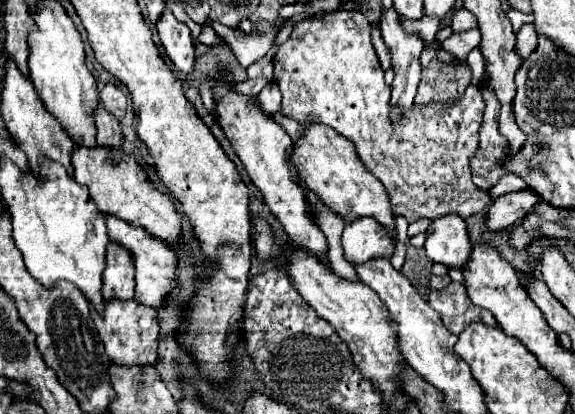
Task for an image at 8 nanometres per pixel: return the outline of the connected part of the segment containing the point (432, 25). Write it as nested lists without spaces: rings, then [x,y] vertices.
[[[402,17],[400,23],[402,23],[402,29],[406,33],[414,33],[414,35],[420,33],[426,47],[432,41],[436,41],[436,33],[440,31],[440,19],[436,19],[436,17],[422,17],[422,19],[416,19],[416,21],[410,21],[410,19]]]

